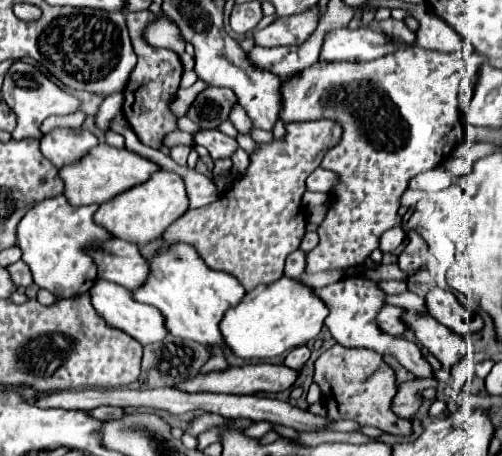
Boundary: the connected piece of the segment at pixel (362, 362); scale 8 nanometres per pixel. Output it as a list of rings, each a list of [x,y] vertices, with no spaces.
[[[331,346],[315,362],[315,382],[321,388],[321,404],[331,420],[355,420],[361,426],[375,426],[391,434],[411,434],[411,422],[391,412],[391,400],[397,392],[395,372],[383,362],[383,356],[367,348]]]

